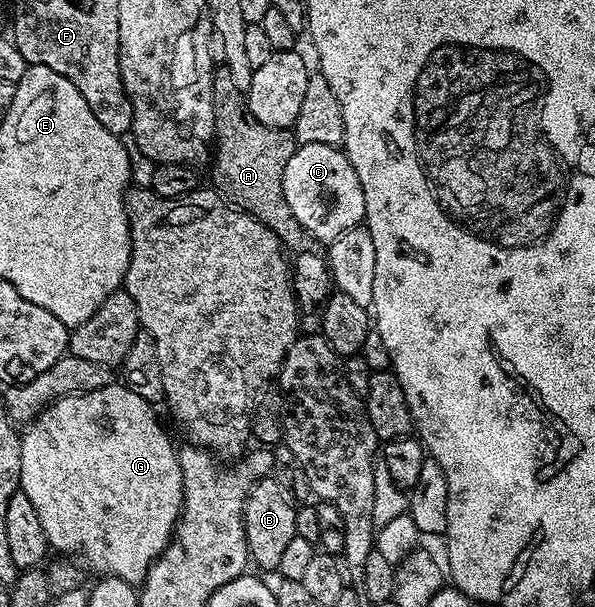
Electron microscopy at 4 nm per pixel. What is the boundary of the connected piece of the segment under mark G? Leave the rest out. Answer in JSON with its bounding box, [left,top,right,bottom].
[20,381,182,584]

